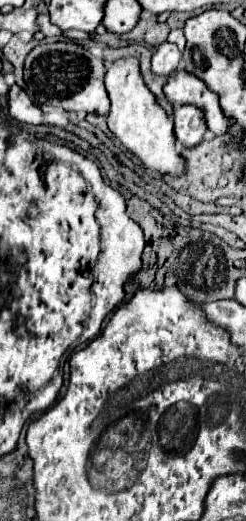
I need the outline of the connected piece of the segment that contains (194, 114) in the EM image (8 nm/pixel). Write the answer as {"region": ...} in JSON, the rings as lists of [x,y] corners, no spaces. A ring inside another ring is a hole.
{"region":[[[178,106],[174,110],[174,134],[182,146],[192,148],[200,144],[204,132],[206,120],[202,118],[202,110],[198,110],[198,106]]]}

